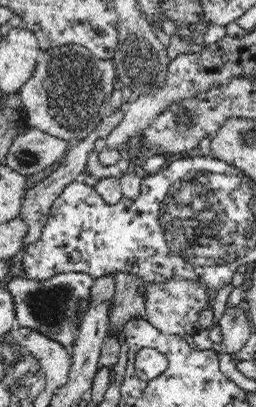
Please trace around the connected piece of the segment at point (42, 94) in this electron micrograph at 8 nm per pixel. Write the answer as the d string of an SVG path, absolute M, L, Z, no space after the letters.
M62 45L43 51L35 71L19 90L27 124L41 132L61 138L70 146L88 137L105 117L104 103L114 90L115 62L94 56L80 45Z

